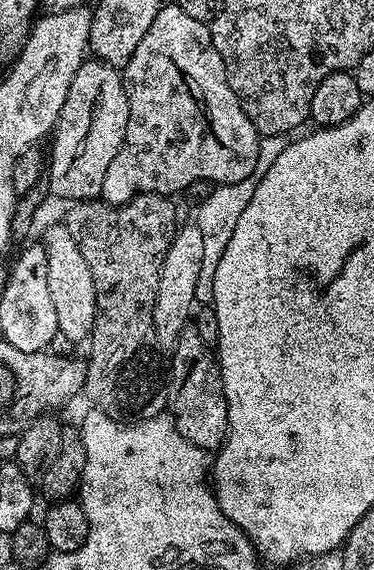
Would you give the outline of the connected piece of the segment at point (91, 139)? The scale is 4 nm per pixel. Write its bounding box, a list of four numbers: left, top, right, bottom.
[45,59,129,203]

